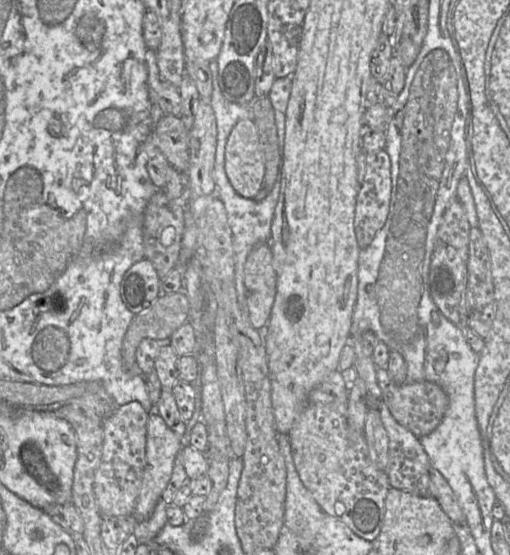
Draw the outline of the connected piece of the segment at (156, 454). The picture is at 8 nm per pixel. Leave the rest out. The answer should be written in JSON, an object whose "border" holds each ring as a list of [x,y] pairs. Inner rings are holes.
{"border":[[[151,411],[148,415],[146,437],[146,464],[140,494],[133,513],[136,522],[146,521],[152,515],[163,491],[169,483],[175,458],[181,453],[180,438],[167,427],[163,418],[155,411]]]}

